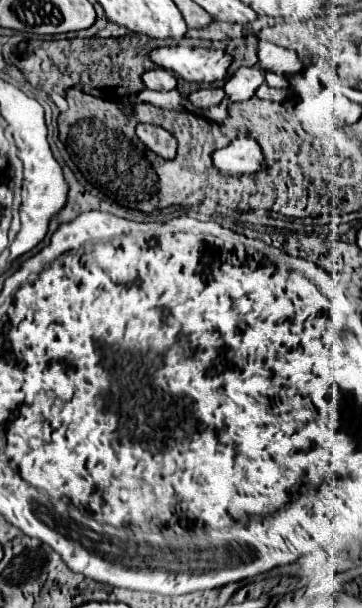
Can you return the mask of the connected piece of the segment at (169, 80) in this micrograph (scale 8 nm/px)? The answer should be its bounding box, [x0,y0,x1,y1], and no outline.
[142,70,176,90]

